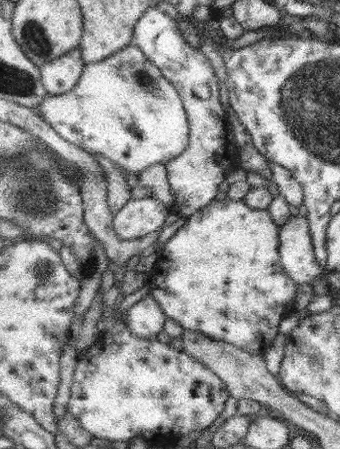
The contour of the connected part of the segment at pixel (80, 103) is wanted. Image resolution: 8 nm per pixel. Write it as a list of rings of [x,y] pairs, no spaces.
[[[135,44],[122,52],[114,53],[104,61],[87,64],[80,83],[71,92],[62,95],[49,93],[37,109],[68,141],[90,153],[108,157],[117,166],[120,165],[132,173],[132,176],[135,174],[140,177],[146,169],[158,163],[168,166],[168,162],[180,157],[190,147],[192,128],[187,105],[184,104],[180,90],[166,77],[162,68]]]

